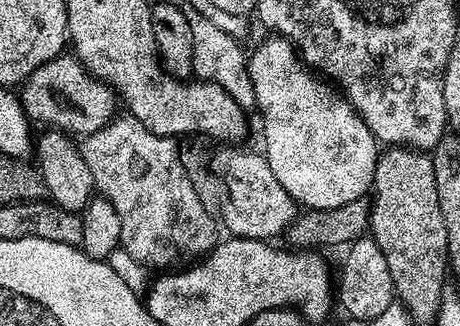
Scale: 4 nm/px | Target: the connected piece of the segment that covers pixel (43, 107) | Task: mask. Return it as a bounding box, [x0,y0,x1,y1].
[19,55,117,137]

